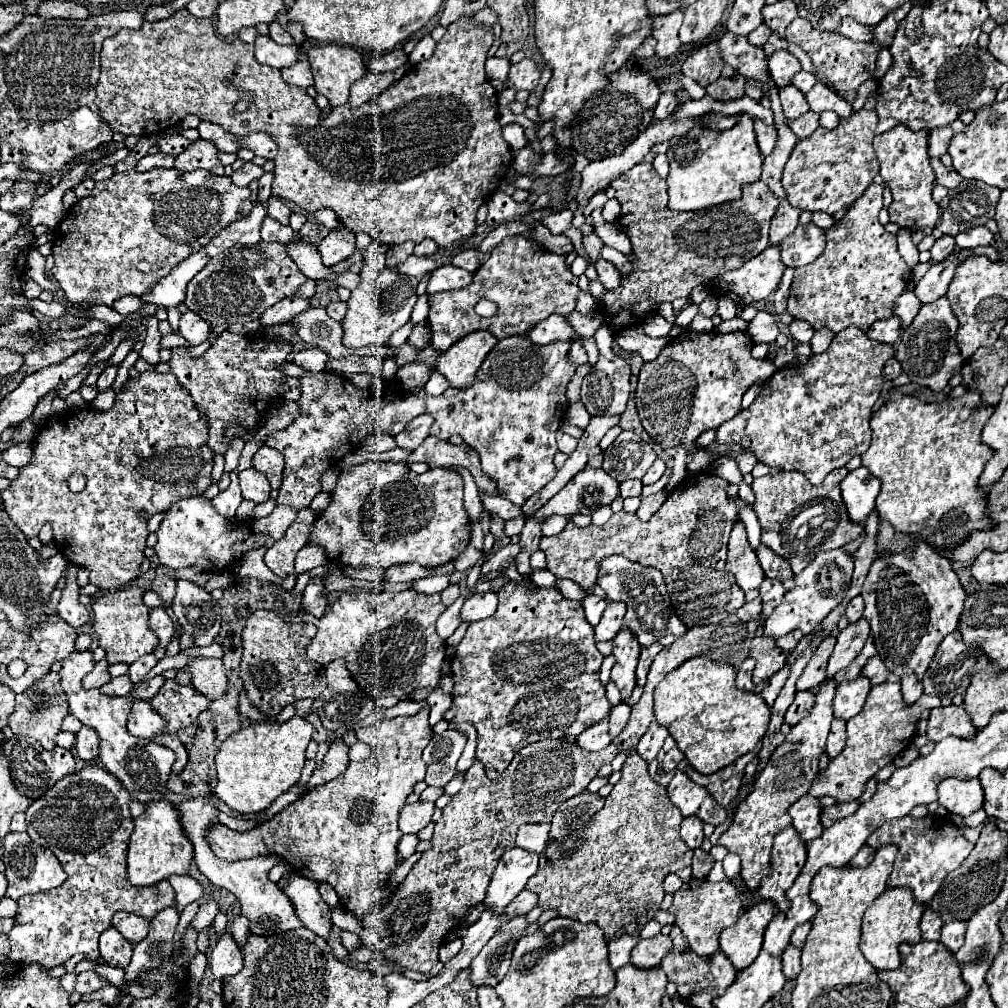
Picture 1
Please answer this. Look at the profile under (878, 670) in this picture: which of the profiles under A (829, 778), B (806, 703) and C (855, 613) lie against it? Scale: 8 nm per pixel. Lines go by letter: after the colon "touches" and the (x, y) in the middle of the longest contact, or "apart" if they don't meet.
A: touches (885, 682)
B: apart
C: apart

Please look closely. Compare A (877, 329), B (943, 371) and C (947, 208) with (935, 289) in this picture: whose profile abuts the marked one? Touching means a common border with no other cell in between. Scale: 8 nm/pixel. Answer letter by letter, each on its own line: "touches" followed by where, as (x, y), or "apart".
A: apart
B: touches (934, 300)
C: apart

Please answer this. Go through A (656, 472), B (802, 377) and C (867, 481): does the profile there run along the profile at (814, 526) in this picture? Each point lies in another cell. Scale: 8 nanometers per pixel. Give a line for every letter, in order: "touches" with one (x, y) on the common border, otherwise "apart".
A: apart
B: touches (807, 479)
C: touches (845, 504)

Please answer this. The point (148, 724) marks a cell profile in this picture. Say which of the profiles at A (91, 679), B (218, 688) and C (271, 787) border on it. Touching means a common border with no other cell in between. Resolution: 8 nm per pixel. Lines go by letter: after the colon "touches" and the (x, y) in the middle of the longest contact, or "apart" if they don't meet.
A: apart
B: apart
C: apart

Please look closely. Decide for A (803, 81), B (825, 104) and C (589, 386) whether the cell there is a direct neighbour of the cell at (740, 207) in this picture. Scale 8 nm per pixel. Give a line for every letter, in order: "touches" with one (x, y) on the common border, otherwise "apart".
A: apart
B: apart
C: touches (609, 328)

